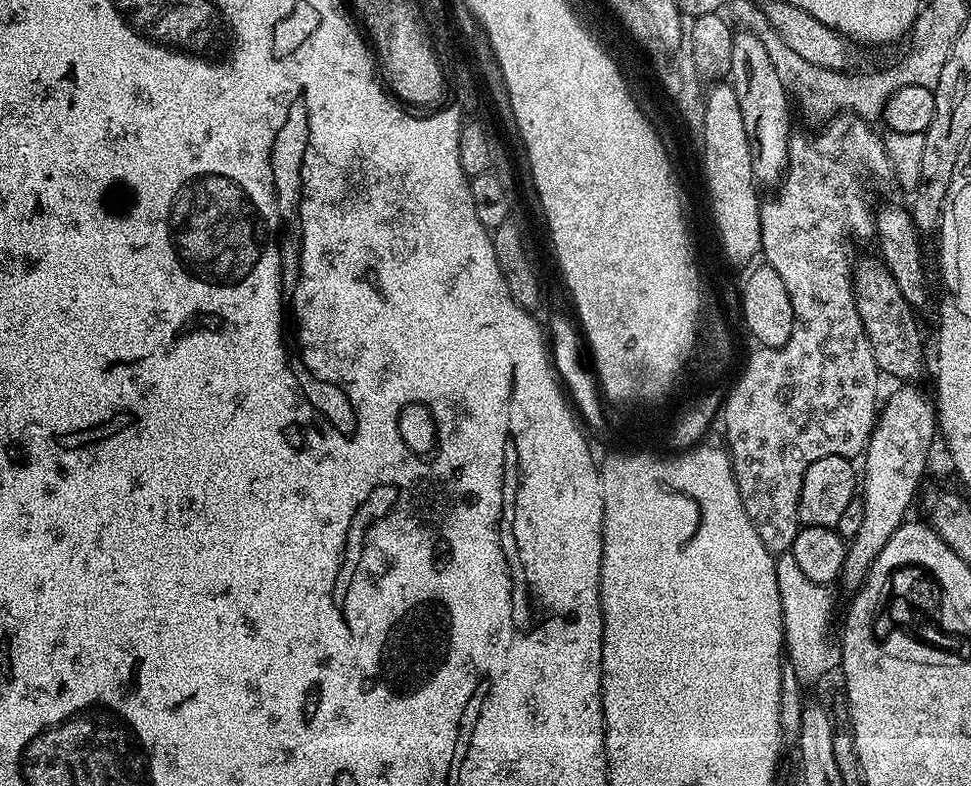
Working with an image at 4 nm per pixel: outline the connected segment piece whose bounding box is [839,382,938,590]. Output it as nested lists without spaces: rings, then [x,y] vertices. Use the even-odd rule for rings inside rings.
[[[904,382],[888,396],[888,401],[883,401],[879,409],[876,424],[872,427],[872,433],[868,439],[868,446],[862,453],[864,460],[864,472],[862,468],[862,526],[858,526],[858,534],[848,544],[848,553],[844,559],[844,568],[840,572],[839,583],[845,584],[849,590],[859,588],[866,578],[874,558],[882,552],[882,546],[898,530],[900,525],[905,523],[909,515],[908,507],[912,504],[912,499],[916,496],[916,491],[920,488],[920,479],[924,476],[924,471],[928,468],[928,447],[938,440],[938,425],[936,422],[936,405],[933,397],[928,396],[920,389],[921,385],[916,382]]]

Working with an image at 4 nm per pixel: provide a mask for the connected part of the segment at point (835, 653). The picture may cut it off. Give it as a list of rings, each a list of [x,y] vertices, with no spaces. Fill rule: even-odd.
[[[791,551],[776,556],[778,574],[778,598],[782,598],[782,626],[786,660],[793,664],[794,671],[804,686],[816,684],[827,672],[837,671],[842,660],[839,647],[832,645],[828,631],[832,628],[832,611],[836,608],[836,596],[826,584],[815,584],[802,574],[798,562],[794,562]]]

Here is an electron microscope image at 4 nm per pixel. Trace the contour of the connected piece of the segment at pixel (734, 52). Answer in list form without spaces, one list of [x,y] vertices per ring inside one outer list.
[[[745,30],[733,31],[727,79],[742,109],[742,122],[746,125],[746,138],[750,142],[752,173],[761,185],[775,185],[788,167],[788,139],[794,135],[794,108],[758,34]]]

